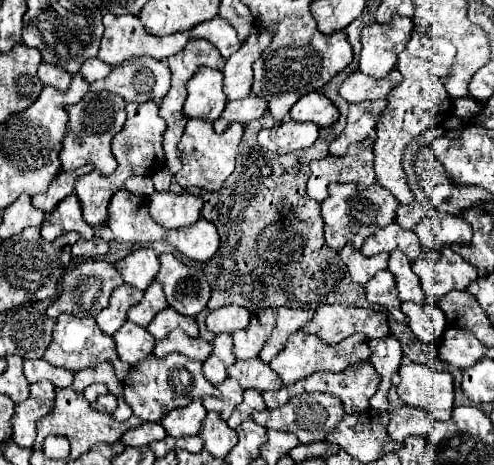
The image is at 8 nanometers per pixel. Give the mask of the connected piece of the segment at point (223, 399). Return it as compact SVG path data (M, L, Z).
M227 378L227 380L221 382L217 388L219 388L221 396L219 396L219 398L207 396L207 398L205 398L205 406L207 406L209 410L219 412L219 416L221 416L223 420L227 420L227 418L233 414L233 410L241 404L241 400L243 400L243 388L241 388L239 382L233 380L233 378Z

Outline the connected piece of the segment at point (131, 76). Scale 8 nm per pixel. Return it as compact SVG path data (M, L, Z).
M135 58L123 66L115 66L113 72L91 84L93 92L113 92L125 102L161 100L169 92L171 72L169 66L153 58Z

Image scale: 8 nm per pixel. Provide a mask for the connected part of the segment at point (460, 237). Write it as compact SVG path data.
M437 214L419 222L413 232L425 250L443 250L445 246L463 246L471 240L471 226L463 218L451 214Z

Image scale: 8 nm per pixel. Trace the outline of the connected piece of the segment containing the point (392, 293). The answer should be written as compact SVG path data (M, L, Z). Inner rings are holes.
M381 270L377 276L373 276L373 280L365 284L365 294L369 302L383 306L397 322L405 320L405 314L399 308L401 300L397 298L395 276L389 270Z

